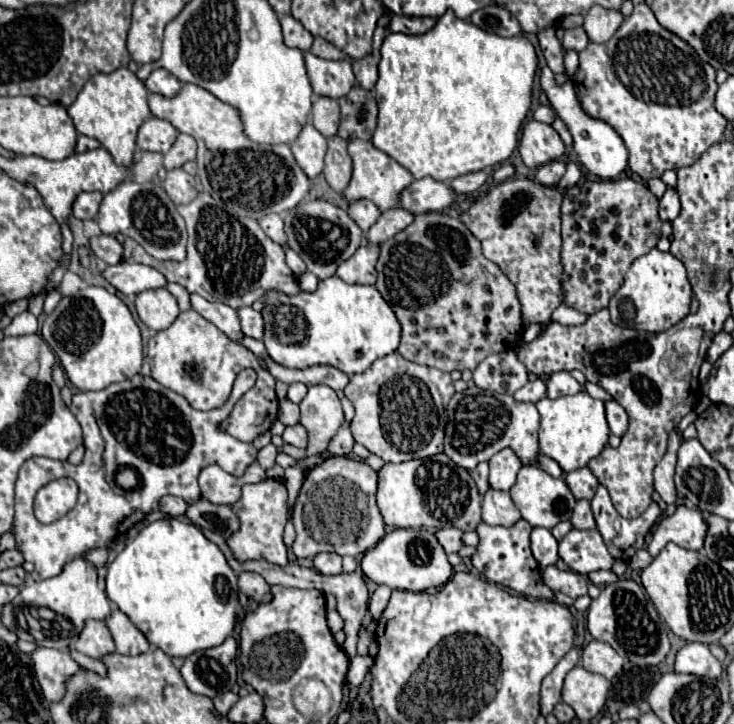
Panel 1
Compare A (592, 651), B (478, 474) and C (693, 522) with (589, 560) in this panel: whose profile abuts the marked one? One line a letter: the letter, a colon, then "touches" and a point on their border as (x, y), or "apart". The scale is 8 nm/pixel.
A: apart
B: apart
C: apart

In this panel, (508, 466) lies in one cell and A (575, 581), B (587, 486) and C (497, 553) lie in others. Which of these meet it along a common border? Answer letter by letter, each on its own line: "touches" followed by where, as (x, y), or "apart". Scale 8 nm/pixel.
A: apart
B: apart
C: apart

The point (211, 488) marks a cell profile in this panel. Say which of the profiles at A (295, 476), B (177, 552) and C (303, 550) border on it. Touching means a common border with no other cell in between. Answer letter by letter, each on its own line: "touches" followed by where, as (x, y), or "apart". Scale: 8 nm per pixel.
A: apart
B: apart
C: apart

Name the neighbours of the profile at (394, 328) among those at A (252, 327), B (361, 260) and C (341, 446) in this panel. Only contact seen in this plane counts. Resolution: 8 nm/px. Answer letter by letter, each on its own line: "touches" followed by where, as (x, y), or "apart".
A: touches (264, 324)
B: touches (354, 284)
C: apart

